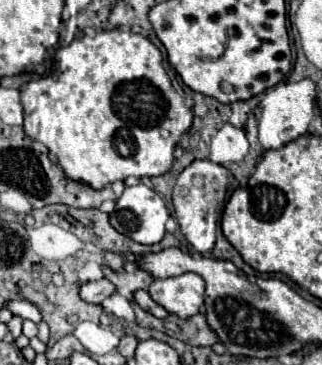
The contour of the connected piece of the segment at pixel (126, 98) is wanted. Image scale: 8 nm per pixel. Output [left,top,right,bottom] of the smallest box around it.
[21,29,193,189]

